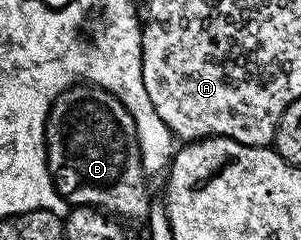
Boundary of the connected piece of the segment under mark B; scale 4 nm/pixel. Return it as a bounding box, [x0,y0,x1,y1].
[46,82,152,218]

